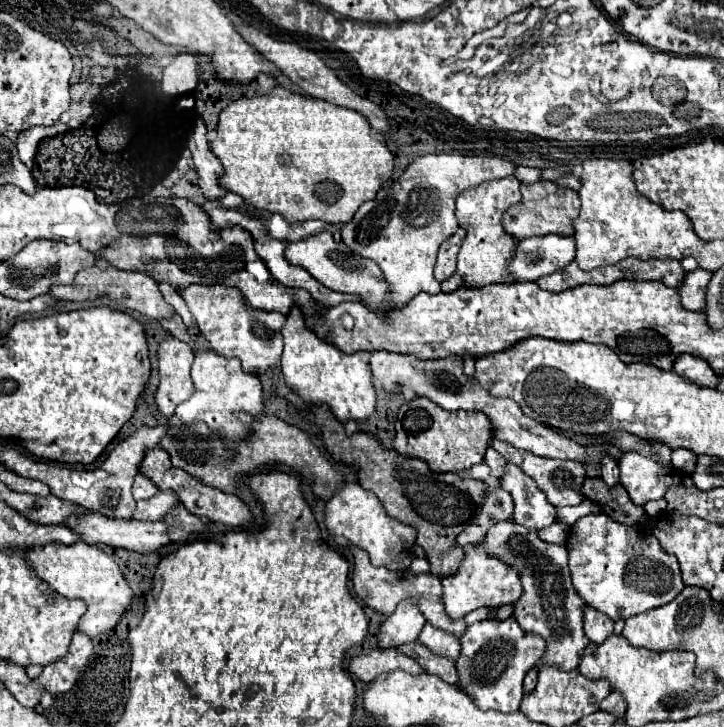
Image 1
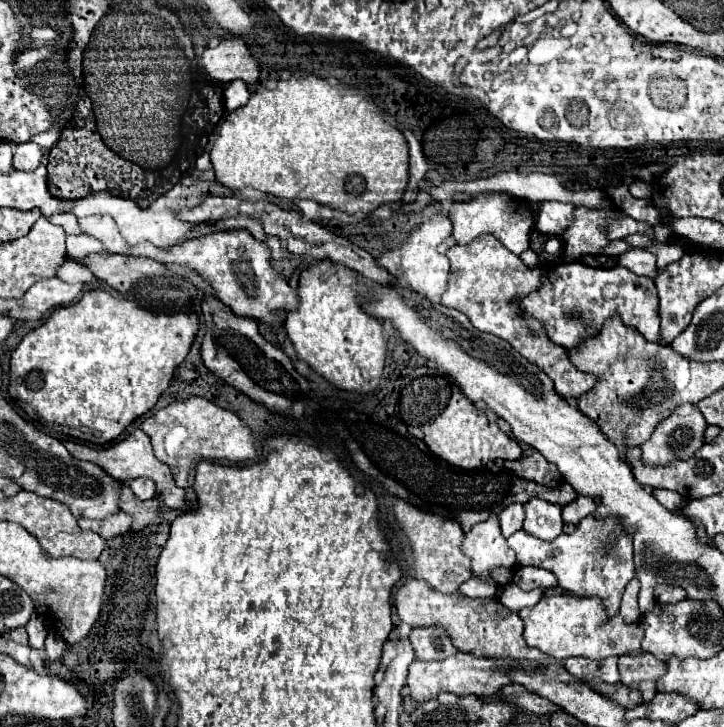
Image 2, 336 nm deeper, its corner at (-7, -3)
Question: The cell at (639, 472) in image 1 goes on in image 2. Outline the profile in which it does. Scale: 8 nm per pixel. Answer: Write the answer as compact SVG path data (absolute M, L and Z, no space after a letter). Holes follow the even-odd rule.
M690 403L678 405L668 419L664 419L664 421L660 421L660 425L656 425L652 437L646 443L640 445L644 463L648 463L648 465L668 465L672 461L688 459L694 451L698 451L704 445L706 427L708 427L708 423L706 423L704 415L698 411L696 405L690 405Z

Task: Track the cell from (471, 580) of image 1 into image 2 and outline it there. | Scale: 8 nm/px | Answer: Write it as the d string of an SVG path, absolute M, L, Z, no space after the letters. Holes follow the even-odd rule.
M488 517L474 525L466 533L462 551L472 559L474 577L486 579L494 567L516 567L514 551L506 545L506 539L500 533L498 517Z

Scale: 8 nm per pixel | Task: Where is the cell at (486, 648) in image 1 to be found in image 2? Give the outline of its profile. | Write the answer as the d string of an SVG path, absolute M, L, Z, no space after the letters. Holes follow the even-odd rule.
M550 595L544 597L538 605L522 609L522 621L524 621L524 639L528 647L536 647L542 653L554 657L556 661L564 661L568 657L588 657L588 659L606 659L606 657L620 657L624 653L640 651L640 643L644 637L644 625L642 619L628 623L622 619L620 613L616 613L612 619L608 617L602 599L598 597L574 597L574 595Z

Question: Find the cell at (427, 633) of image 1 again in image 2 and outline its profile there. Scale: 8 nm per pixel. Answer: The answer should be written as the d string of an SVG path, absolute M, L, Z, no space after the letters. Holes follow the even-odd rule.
M414 627L410 631L410 643L420 661L438 661L458 653L448 633L440 627Z

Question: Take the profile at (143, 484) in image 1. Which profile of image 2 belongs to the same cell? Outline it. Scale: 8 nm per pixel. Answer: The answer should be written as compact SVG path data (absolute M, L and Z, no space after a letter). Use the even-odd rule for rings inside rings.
M132 479L130 489L138 499L154 499L154 481L150 479Z

